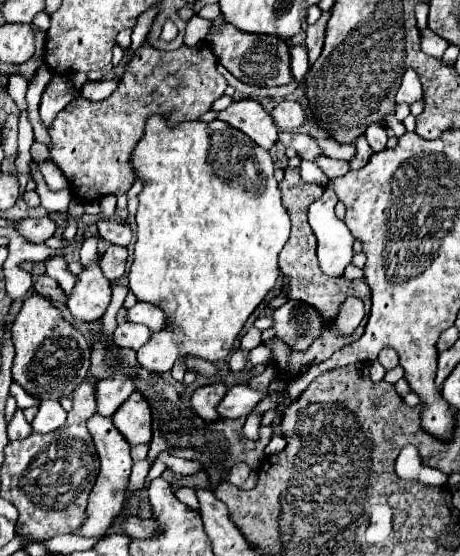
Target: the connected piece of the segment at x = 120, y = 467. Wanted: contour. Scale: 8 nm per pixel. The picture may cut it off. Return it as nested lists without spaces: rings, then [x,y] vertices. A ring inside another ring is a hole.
[[[98,413],[92,415],[88,419],[88,431],[94,439],[94,445],[96,445],[96,451],[98,451],[98,457],[100,457],[100,473],[98,473],[96,485],[90,491],[84,523],[74,531],[74,535],[78,535],[78,537],[100,537],[100,535],[108,533],[108,529],[112,527],[112,521],[122,511],[124,493],[126,493],[126,487],[128,487],[130,469],[132,469],[132,457],[130,457],[128,441],[124,439],[124,435],[120,435],[120,431],[114,427],[110,417],[102,417]]]

